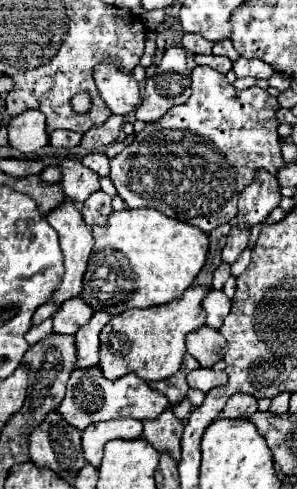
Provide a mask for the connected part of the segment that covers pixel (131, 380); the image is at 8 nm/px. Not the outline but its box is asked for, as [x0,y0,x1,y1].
[59,366,171,430]

